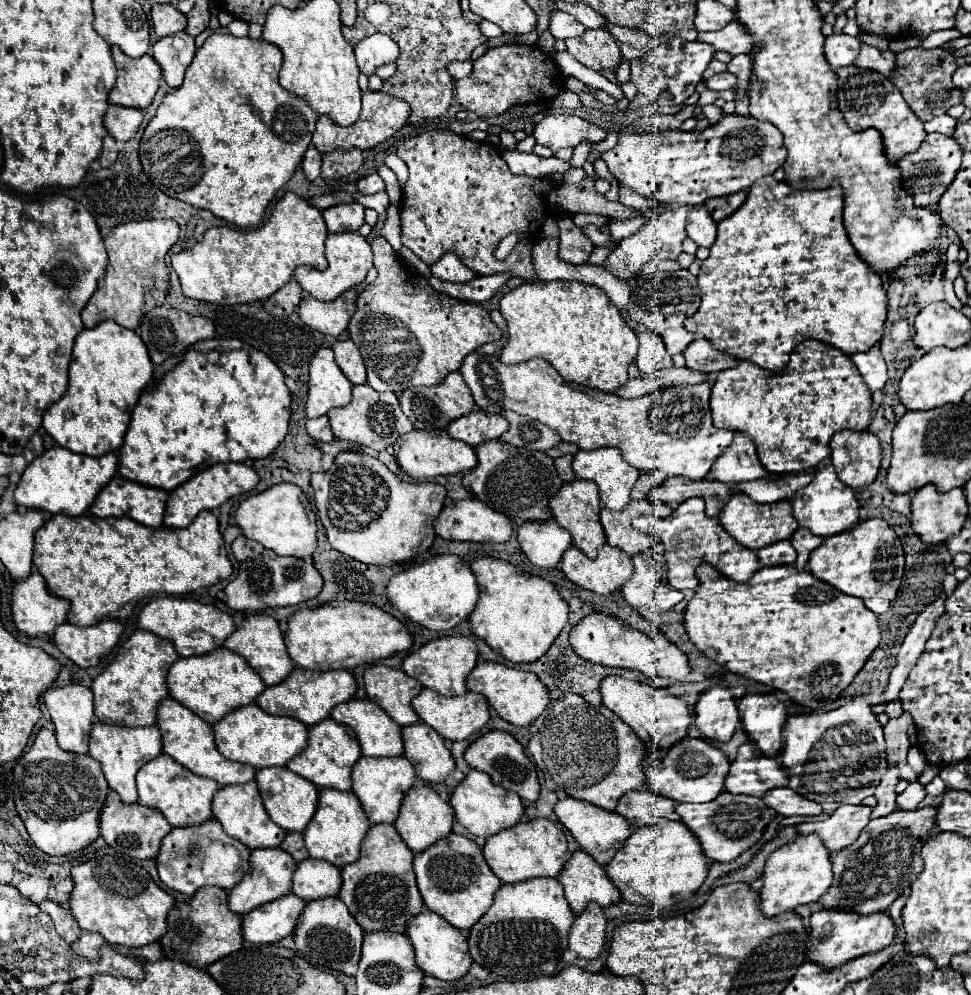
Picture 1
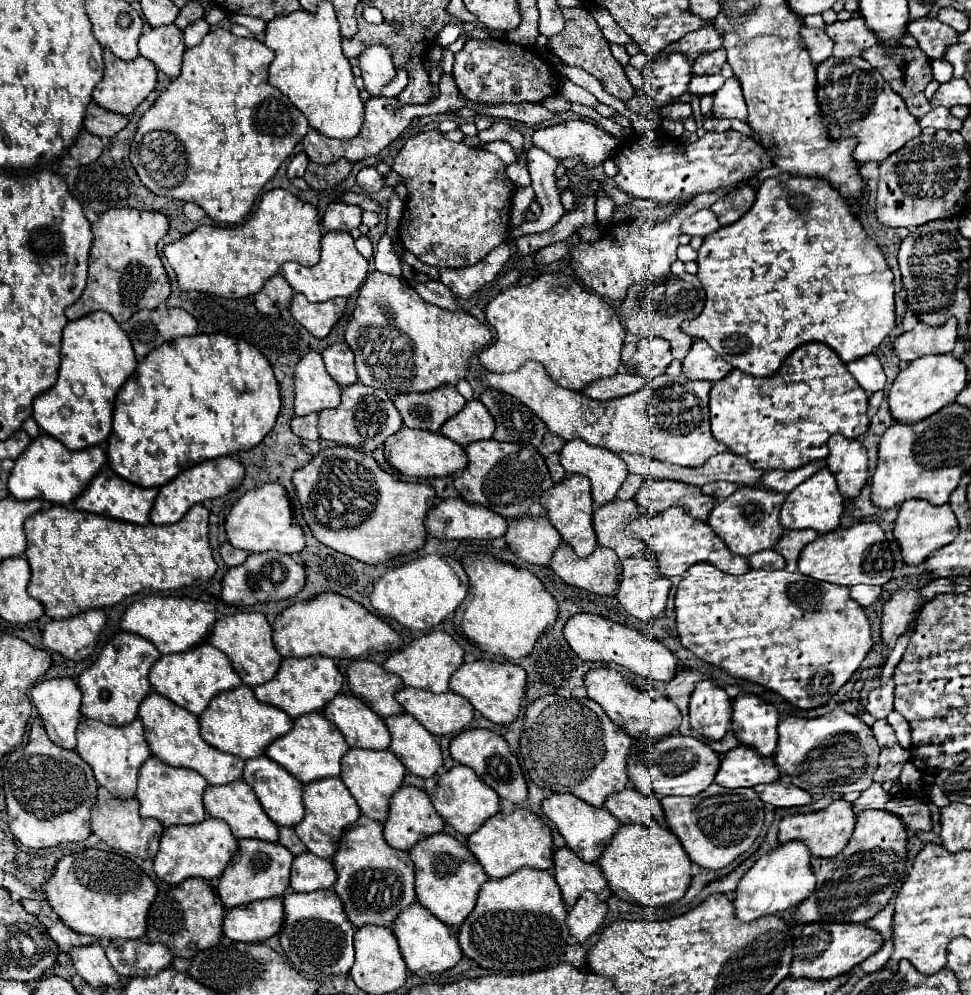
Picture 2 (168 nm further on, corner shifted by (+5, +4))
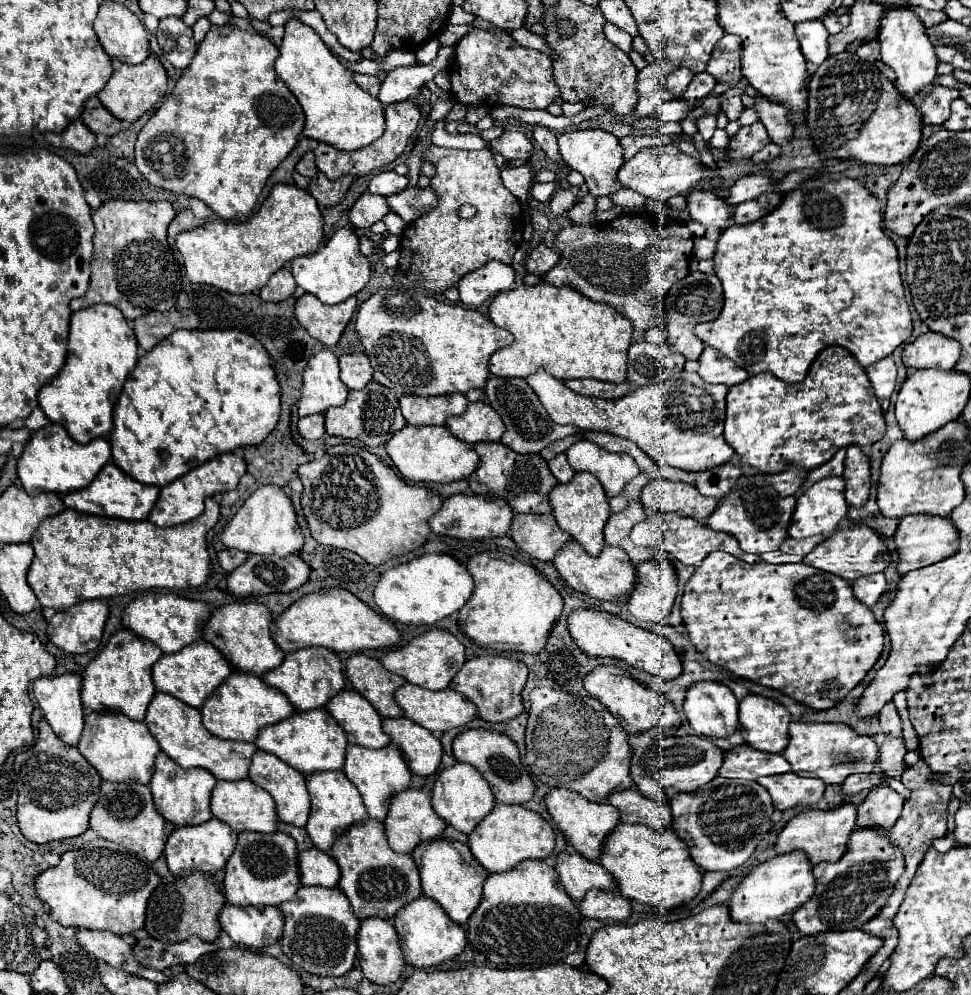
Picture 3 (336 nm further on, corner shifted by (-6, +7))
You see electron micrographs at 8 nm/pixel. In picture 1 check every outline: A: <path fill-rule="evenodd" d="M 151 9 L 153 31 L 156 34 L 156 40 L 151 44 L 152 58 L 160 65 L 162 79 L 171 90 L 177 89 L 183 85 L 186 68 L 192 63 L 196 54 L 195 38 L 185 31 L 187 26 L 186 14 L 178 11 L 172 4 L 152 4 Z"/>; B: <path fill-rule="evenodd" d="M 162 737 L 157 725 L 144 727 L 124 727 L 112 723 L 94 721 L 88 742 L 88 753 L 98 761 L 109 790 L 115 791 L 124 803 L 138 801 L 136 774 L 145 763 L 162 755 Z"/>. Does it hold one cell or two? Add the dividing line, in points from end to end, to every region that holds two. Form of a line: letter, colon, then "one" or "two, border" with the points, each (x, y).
A: two, border (184, 31), (181, 30), (156, 38)
B: one

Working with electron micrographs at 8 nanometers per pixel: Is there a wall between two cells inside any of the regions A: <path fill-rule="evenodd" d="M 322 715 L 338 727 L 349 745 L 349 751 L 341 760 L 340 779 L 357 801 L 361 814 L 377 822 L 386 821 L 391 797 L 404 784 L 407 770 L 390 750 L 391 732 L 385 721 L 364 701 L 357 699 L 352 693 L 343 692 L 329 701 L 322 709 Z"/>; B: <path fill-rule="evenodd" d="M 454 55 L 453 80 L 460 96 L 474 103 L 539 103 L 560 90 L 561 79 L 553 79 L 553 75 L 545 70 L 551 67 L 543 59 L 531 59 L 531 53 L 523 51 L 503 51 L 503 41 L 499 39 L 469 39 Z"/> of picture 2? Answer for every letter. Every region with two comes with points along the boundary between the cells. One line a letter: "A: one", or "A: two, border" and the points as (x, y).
A: two, border (350, 748), (370, 749), (389, 749)
B: one

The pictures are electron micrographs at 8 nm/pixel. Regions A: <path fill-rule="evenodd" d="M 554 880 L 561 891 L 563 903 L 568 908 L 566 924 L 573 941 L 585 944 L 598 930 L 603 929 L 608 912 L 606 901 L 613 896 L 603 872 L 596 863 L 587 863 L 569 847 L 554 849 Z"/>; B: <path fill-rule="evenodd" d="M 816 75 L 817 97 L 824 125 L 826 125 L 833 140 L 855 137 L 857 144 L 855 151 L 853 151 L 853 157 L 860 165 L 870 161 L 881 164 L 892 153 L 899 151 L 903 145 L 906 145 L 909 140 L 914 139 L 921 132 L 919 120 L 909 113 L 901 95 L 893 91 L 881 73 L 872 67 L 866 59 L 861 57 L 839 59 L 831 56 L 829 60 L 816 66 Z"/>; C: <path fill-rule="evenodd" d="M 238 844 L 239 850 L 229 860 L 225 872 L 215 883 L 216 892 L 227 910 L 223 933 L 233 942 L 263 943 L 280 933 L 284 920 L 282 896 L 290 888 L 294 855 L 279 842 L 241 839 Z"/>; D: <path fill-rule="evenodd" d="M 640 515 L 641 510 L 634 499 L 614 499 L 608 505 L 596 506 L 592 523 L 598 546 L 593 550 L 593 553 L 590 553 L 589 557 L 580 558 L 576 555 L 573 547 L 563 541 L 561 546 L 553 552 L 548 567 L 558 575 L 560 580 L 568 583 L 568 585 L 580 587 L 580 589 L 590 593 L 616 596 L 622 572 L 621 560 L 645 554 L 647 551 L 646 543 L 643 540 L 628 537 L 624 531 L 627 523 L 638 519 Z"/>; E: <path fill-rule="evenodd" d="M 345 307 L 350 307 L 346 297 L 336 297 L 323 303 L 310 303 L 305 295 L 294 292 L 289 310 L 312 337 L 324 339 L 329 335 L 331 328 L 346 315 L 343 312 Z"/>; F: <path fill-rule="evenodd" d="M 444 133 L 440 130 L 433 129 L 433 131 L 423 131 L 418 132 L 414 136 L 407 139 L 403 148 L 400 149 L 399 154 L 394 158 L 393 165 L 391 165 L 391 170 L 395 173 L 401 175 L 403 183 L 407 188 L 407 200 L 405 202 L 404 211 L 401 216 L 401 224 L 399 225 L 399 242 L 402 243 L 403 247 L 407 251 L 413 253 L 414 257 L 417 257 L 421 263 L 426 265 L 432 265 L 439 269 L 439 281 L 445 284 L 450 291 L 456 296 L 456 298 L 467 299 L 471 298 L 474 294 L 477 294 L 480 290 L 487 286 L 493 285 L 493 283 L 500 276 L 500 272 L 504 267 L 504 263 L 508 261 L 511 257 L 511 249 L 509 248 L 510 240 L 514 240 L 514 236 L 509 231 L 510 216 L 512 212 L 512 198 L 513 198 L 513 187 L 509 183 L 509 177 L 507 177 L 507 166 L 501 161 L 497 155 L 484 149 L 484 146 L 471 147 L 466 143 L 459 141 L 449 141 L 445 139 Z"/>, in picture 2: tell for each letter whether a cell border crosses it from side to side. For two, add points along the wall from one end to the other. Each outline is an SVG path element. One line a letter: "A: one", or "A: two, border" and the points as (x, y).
A: two, border (605, 902), (593, 892), (585, 890), (569, 909)
B: one
C: two, border (281, 896), (253, 900), (245, 904), (238, 904), (227, 910)
D: two, border (598, 546), (607, 546), (620, 560)
E: one
F: two, border (509, 231), (507, 237), (502, 242), (472, 265), (442, 267), (439, 269)

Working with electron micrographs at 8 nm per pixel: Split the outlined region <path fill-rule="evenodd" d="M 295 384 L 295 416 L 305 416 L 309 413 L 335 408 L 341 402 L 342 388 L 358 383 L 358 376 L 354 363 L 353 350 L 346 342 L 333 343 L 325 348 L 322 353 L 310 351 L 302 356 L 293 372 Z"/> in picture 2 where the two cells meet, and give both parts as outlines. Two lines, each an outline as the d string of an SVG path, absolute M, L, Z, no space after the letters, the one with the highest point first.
M346 342L333 343L322 352L327 373L341 388L358 383L353 350Z
M310 351L302 356L293 372L295 416L335 408L341 402L341 385L327 373L322 353Z

